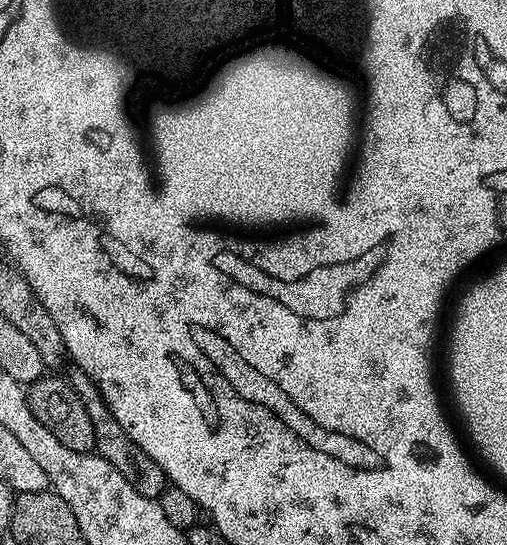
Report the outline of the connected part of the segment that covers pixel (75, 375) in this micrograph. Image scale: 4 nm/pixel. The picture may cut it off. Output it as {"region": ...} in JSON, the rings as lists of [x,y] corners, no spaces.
{"region":[[[69,365],[67,370],[66,381],[74,388],[78,400],[82,400],[82,405],[85,406],[86,413],[90,416],[90,424],[94,424],[95,453],[105,458],[110,464],[114,464],[114,468],[118,468],[118,472],[122,472],[122,476],[126,476],[126,480],[130,480],[130,484],[138,492],[142,492],[142,496],[159,499],[166,485],[162,468],[158,468],[158,464],[154,464],[154,460],[146,456],[146,452],[142,452],[142,448],[138,448],[138,444],[134,444],[130,436],[126,436],[122,424],[114,420],[112,409],[108,407],[106,400],[98,392],[94,380],[90,380],[90,376],[86,376],[86,372],[82,372],[82,368],[77,366]]]}

